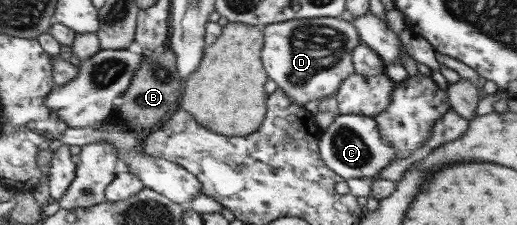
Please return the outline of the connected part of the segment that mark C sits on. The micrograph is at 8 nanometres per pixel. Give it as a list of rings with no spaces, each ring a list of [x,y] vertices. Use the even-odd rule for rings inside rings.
[[[361,114],[339,115],[321,137],[321,154],[329,168],[345,180],[377,179],[386,166],[399,160],[396,148],[384,140],[374,117]]]

